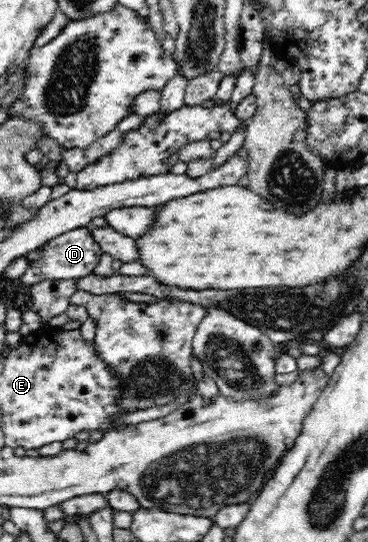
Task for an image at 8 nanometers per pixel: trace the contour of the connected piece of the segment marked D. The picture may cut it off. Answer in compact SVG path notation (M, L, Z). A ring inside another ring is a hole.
M85 228L69 230L63 235L58 235L44 243L28 257L28 265L19 282L25 287L33 287L44 281L75 280L91 273L101 259L101 252L97 244L87 235Z

